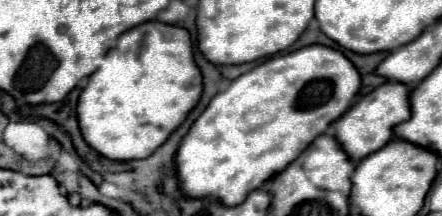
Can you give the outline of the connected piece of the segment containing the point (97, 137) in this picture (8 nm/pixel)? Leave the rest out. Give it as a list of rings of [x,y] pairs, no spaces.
[[[147,22],[119,36],[77,100],[83,140],[109,160],[147,158],[195,108],[203,92],[185,28]]]

